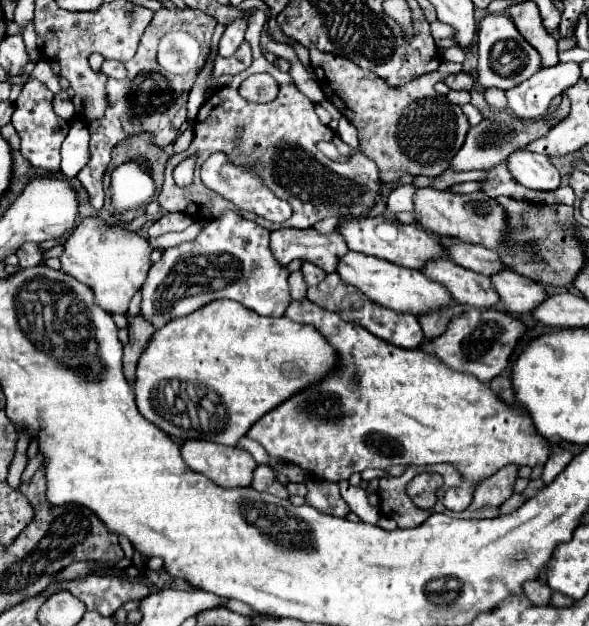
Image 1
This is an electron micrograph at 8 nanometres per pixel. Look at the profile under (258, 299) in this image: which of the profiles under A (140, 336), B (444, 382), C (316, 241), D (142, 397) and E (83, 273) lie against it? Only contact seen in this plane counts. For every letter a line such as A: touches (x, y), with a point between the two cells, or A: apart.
A: touches (148, 321)
B: touches (287, 307)
C: touches (272, 252)
D: touches (219, 299)
E: touches (145, 277)

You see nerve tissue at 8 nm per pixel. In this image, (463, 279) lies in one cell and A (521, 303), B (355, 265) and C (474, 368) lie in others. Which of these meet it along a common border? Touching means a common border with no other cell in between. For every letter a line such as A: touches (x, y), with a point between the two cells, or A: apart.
A: touches (496, 291)
B: touches (438, 282)
C: touches (482, 309)

